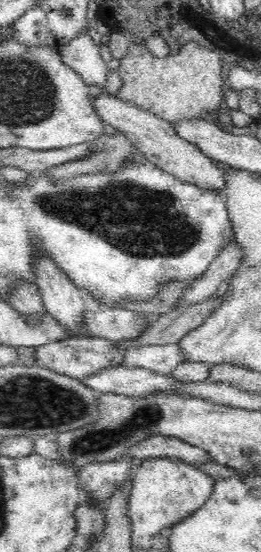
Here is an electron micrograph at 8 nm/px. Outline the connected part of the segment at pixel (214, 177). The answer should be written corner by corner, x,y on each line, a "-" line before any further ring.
102,93
94,97
91,100
91,105
103,122
111,124
116,131
123,132
136,151
141,151
147,161
158,165
163,171
170,173
171,176
180,181
189,182
189,184
194,184
199,188
221,192
221,196
225,197
224,171
214,165
212,163
214,160
206,156
197,146
178,136
170,122
134,103
118,99
116,95
110,93

